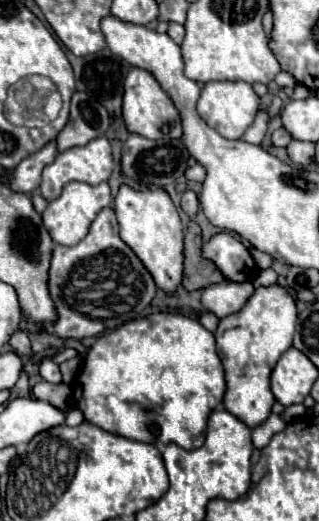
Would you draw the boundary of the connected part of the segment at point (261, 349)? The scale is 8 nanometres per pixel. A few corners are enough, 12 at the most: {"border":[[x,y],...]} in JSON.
{"border":[[256,288],[214,336],[224,408],[260,426],[270,372],[292,346],[296,302]]}

